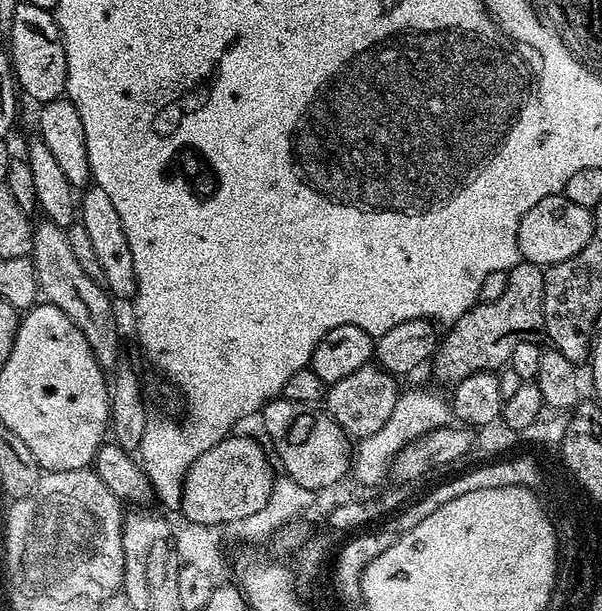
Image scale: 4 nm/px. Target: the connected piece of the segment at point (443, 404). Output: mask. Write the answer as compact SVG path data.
M410 389L399 396L396 407L392 411L392 419L376 431L376 435L363 437L357 442L356 452L352 457L352 477L362 485L378 485L391 472L392 462L406 445L430 433L434 429L445 429L452 421L452 405L438 393L430 389Z

